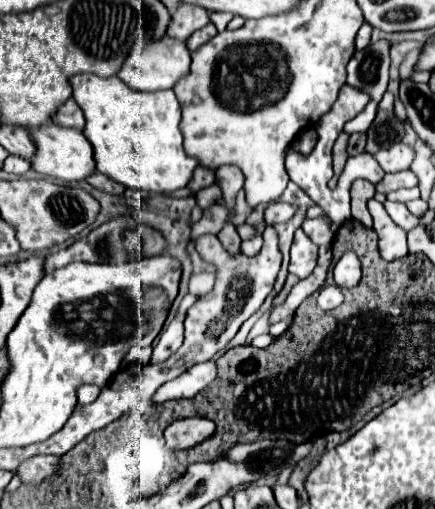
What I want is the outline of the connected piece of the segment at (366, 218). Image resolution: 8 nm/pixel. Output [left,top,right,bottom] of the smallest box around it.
[351,180,375,226]

